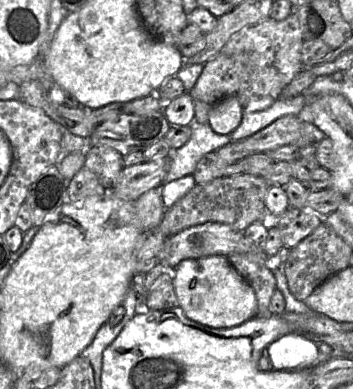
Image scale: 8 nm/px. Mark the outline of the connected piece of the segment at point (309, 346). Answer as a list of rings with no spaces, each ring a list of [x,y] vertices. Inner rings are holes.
[[[301,333],[287,334],[267,348],[276,371],[296,371],[309,366],[317,356],[317,347]]]

